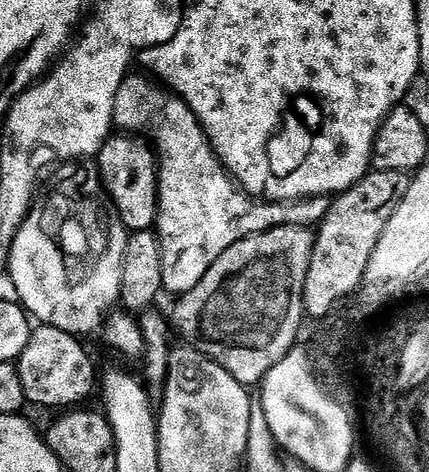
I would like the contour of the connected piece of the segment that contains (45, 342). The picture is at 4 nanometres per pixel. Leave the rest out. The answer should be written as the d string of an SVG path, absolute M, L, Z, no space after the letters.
M37 324L28 336L26 347L18 358L18 370L24 396L36 405L68 405L75 397L88 393L92 381L92 361L71 333L53 325Z

